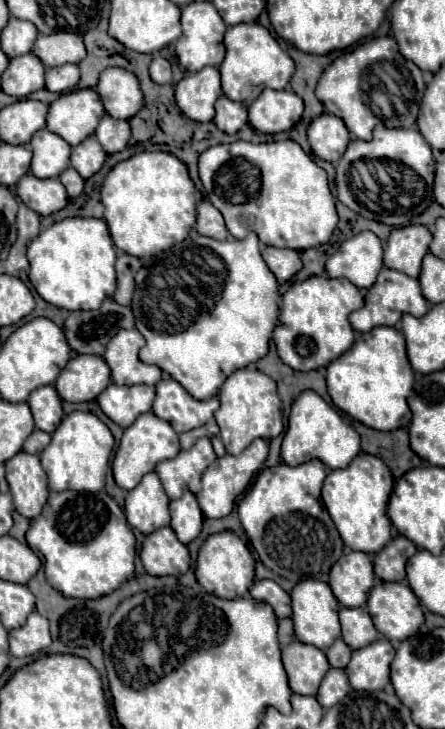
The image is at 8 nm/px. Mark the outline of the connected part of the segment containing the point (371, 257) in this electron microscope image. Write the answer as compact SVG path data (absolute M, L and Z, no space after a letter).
M364 230L344 240L338 252L326 260L326 274L330 278L346 278L364 290L376 282L382 266L382 242L374 232Z

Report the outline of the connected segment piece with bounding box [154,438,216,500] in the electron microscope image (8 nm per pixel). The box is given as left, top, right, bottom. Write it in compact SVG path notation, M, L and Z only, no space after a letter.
M200 438L190 450L180 450L172 460L164 460L156 466L156 474L170 500L176 500L190 490L192 494L200 492L200 476L216 460L210 438Z

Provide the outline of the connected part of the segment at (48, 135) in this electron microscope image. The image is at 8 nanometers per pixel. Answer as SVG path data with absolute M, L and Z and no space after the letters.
M46 128L36 132L30 142L32 174L36 178L56 178L70 166L70 144Z

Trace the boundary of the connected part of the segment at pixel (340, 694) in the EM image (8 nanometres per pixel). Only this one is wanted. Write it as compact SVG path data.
M330 668L320 684L316 700L320 702L320 706L330 708L330 706L338 704L348 694L348 690L350 690L350 684L348 684L346 672L340 668Z

